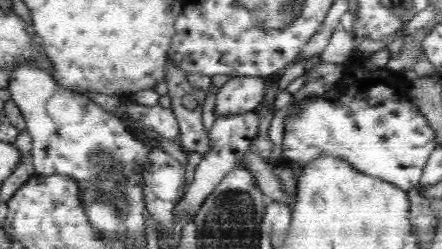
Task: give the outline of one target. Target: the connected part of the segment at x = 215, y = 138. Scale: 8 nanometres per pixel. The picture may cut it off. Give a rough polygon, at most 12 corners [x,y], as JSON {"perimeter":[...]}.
{"perimeter":[[257,112],[218,117],[194,180],[175,205],[194,214],[236,168],[258,132]]}

